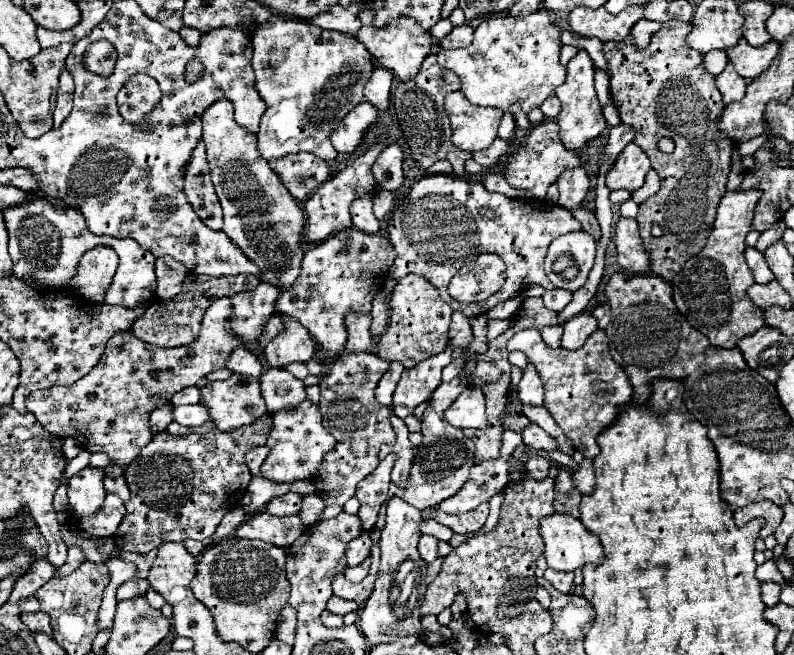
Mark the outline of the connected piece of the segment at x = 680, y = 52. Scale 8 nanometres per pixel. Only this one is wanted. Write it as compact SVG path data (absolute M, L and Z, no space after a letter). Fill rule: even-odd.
M666 21L662 27L652 35L650 45L644 51L638 51L632 45L632 39L626 37L622 43L604 43L604 55L608 59L608 77L610 77L610 97L620 113L622 123L632 125L636 129L634 143L638 143L640 149L650 157L652 169L660 175L660 191L652 197L648 197L644 203L640 203L638 211L638 225L640 225L640 237L644 239L646 249L652 253L652 273L658 277L672 281L674 275L680 271L680 265L684 265L690 257L694 257L702 247L706 245L706 239L710 235L710 227L716 217L716 207L726 193L726 175L730 171L730 155L734 145L726 135L722 135L716 129L718 115L724 109L722 93L718 91L714 77L704 69L702 53L690 49L686 45L686 35L690 33L692 23L684 21ZM660 137L672 137L676 143L676 149L672 155L664 155L658 151L656 141ZM660 223L664 229L662 237L650 235L650 225Z

